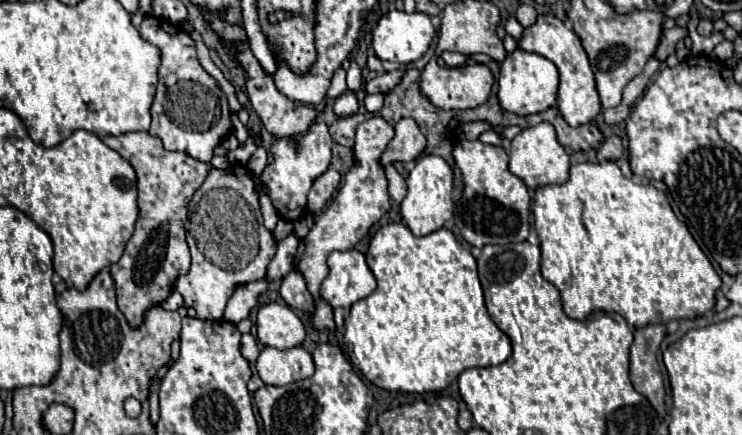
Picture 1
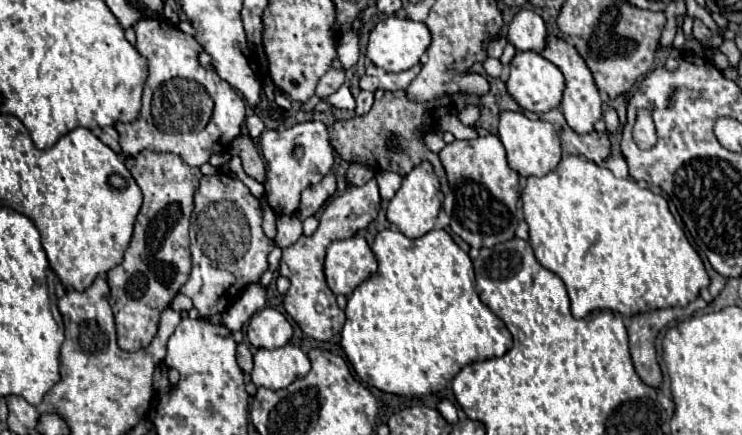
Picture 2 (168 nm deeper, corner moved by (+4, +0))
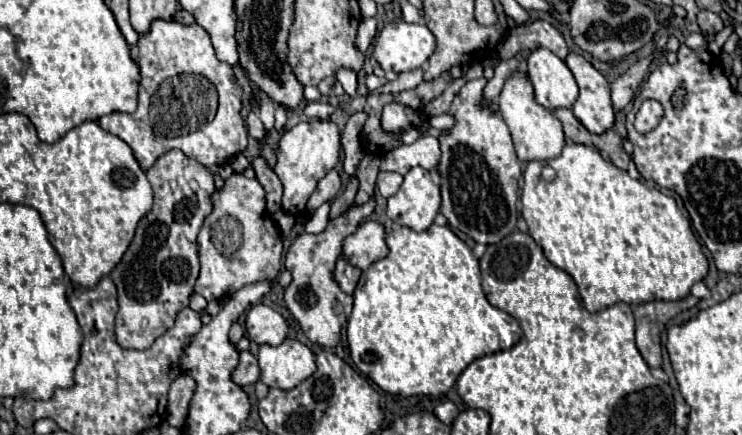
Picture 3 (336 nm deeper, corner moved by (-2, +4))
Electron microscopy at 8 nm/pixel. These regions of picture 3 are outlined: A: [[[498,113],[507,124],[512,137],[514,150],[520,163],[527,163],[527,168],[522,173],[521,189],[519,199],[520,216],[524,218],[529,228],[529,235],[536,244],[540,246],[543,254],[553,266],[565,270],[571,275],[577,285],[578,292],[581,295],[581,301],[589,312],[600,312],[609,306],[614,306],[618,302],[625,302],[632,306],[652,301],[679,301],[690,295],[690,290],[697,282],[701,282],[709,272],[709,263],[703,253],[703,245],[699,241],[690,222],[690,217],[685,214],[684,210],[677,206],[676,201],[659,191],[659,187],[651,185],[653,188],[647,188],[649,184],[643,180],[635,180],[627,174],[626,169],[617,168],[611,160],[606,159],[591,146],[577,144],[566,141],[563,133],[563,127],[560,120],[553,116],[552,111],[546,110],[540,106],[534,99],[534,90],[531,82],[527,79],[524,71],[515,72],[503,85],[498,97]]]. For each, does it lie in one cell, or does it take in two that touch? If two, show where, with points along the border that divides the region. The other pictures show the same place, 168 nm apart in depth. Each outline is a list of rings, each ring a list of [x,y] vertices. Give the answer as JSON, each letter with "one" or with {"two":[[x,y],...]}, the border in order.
{"A":{"two":[[566,141],[557,156],[551,159],[534,160],[527,163]]}}

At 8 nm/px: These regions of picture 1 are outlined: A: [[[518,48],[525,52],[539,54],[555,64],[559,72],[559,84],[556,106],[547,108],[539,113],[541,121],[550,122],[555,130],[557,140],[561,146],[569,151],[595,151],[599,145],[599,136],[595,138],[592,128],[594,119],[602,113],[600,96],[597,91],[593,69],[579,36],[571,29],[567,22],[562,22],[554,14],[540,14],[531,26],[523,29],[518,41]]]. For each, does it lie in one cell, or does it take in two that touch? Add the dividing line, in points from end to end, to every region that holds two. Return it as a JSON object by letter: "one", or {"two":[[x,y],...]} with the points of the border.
{"A":{"two":[[555,107],[571,125],[590,124]]}}

